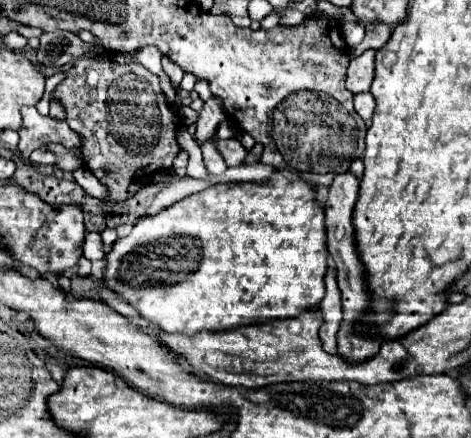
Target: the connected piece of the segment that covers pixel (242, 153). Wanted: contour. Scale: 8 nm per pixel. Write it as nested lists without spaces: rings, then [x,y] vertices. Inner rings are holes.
[[[215,137],[213,139],[217,151],[223,155],[225,163],[229,167],[235,167],[235,165],[241,165],[243,159],[247,157],[247,151],[241,147],[241,143],[237,139],[221,139],[221,137]]]

